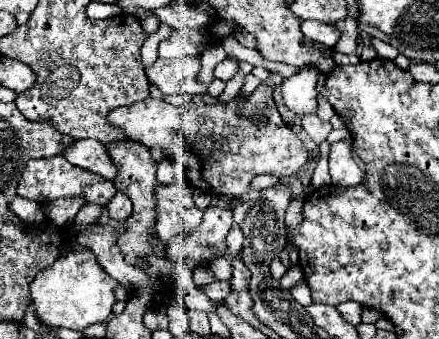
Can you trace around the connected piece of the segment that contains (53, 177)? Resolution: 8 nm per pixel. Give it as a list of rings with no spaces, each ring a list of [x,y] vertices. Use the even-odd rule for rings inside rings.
[[[63,155],[49,157],[49,159],[29,159],[21,181],[17,185],[17,195],[37,201],[43,205],[45,201],[55,201],[59,197],[83,197],[85,203],[95,203],[95,205],[107,205],[117,189],[113,187],[111,181],[101,179],[99,175],[93,175],[89,171],[83,171],[81,167],[73,167]]]

